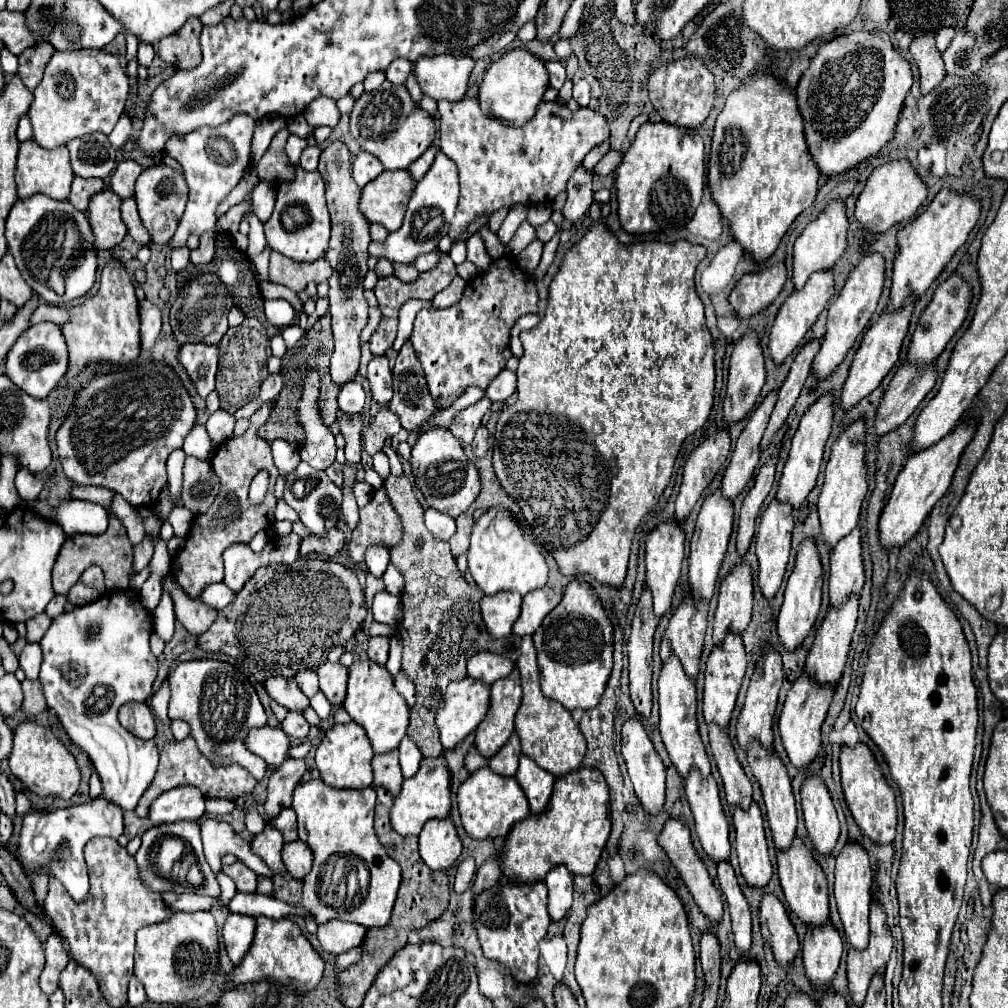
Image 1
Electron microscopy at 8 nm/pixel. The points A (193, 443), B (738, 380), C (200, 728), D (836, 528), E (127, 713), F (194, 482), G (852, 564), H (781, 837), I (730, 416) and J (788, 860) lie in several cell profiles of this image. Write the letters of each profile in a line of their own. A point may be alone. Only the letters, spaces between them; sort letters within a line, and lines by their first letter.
A
B I
C
D
E
F
G
H
J

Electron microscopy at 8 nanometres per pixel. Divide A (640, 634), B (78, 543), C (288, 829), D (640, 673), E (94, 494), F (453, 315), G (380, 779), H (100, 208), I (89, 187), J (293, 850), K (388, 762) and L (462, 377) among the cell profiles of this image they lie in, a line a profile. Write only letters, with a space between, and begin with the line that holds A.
A D
B
C
E
F L
G K
H
I
J

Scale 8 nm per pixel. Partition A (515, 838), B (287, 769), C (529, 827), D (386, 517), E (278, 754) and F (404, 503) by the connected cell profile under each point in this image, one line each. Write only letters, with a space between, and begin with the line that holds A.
A C
B
D
E
F

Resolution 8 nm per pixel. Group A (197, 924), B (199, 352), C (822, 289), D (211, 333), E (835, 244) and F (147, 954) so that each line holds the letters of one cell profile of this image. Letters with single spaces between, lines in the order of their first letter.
A F
B
C
D
E

